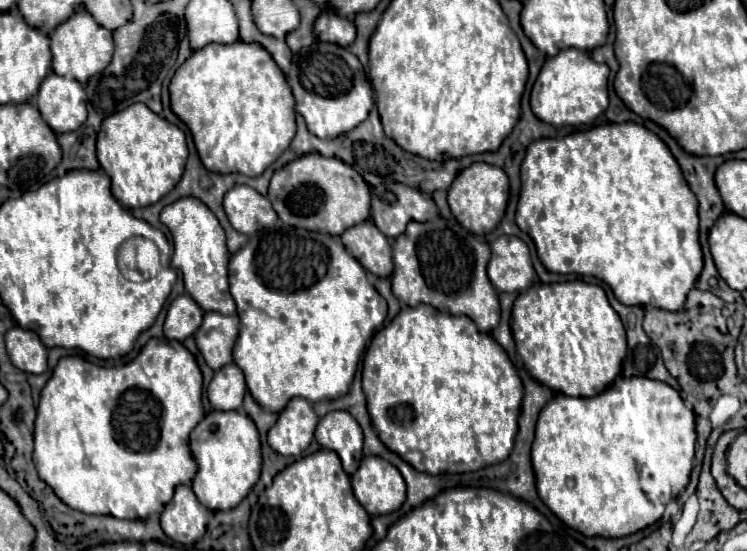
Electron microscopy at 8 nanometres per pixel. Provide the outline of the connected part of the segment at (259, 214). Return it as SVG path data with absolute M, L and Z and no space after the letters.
M249 186L231 188L231 192L223 198L223 208L231 226L243 234L255 234L259 228L267 228L267 224L277 222L267 196Z

